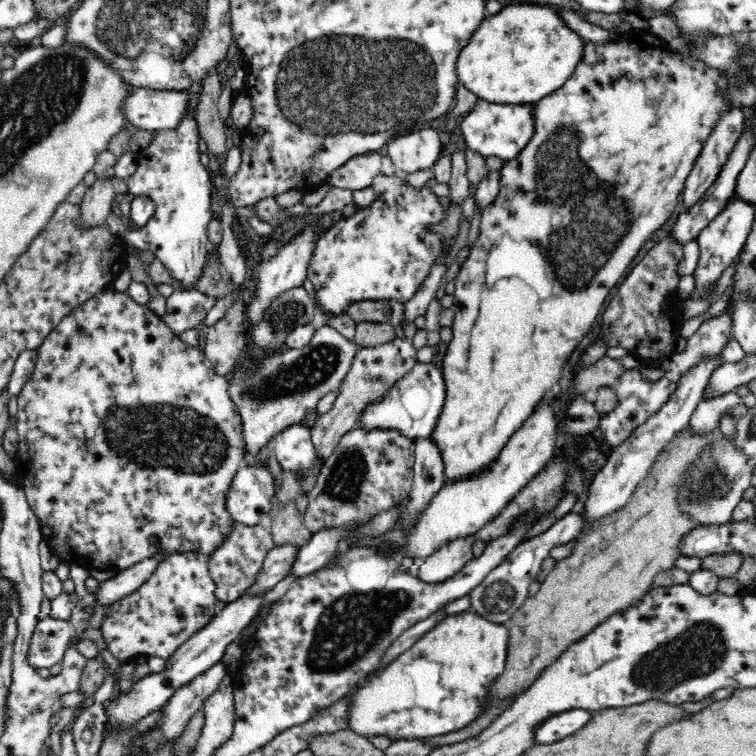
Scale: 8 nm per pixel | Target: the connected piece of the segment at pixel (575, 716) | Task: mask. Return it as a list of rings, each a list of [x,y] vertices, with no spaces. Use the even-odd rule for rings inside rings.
[[[570,709],[548,716],[533,730],[533,744],[554,744],[574,734],[592,716],[584,709]]]

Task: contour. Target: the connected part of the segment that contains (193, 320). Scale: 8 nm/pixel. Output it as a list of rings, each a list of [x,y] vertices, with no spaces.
[[[196,289],[175,290],[166,298],[166,310],[160,317],[172,334],[187,338],[202,324],[217,299]]]

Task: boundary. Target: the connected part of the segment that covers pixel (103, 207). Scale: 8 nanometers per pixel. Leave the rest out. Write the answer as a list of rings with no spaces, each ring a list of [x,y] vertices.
[[[98,177],[86,187],[84,198],[81,200],[82,215],[76,224],[96,226],[105,222],[108,212],[114,210],[114,186],[112,178]]]

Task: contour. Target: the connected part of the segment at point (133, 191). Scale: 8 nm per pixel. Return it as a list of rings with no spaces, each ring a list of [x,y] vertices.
[[[186,111],[174,128],[151,133],[150,142],[134,153],[135,172],[124,180],[132,197],[148,196],[156,201],[156,213],[146,226],[130,226],[123,239],[133,248],[152,251],[173,276],[192,286],[200,279],[201,268],[206,266],[207,226],[212,220],[213,186],[207,166],[200,163],[198,121],[192,111]]]

